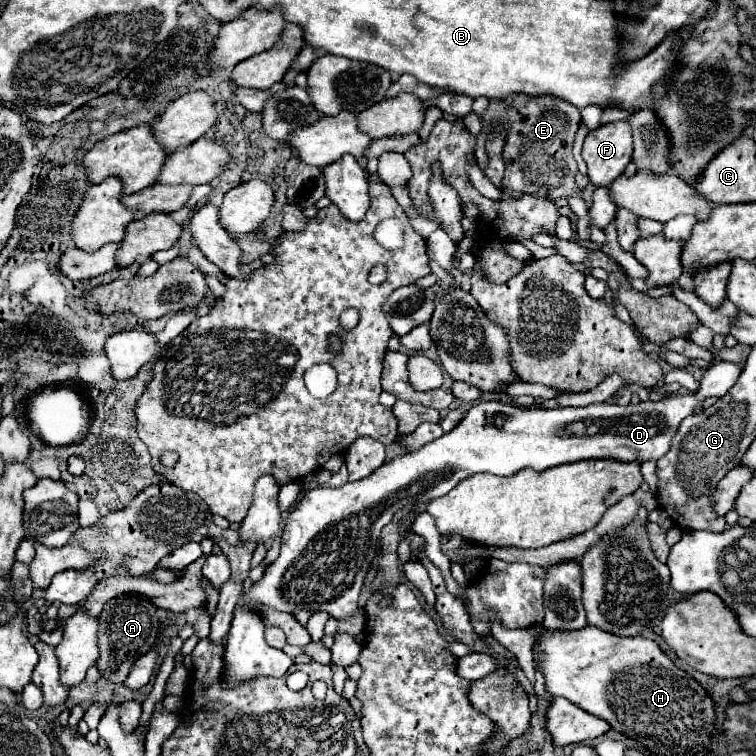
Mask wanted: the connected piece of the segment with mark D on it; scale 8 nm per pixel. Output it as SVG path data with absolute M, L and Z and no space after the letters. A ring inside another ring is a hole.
M712 361L704 369L698 393L671 395L656 403L646 401L628 407L596 403L566 409L524 409L502 401L478 403L450 433L416 451L390 459L360 481L346 483L338 489L304 489L302 499L296 501L284 523L280 555L264 569L262 579L240 595L234 607L224 653L224 685L234 687L234 683L240 685L260 675L282 677L294 663L292 657L264 643L262 635L266 627L260 615L264 607L274 611L326 611L334 619L358 607L362 581L376 555L380 531L398 509L442 497L462 479L482 471L510 477L526 467L544 471L582 459L614 457L618 461L656 461L670 449L670 439L682 419L702 409L704 399L726 395L742 369L742 363ZM572 423L584 425L580 435L572 433Z

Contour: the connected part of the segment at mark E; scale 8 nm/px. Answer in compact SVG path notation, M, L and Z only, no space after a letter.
M514 93L506 99L490 99L488 109L480 115L482 131L476 137L476 161L478 167L486 167L488 157L484 149L484 141L488 137L490 125L494 121L508 123L506 137L506 175L502 179L502 191L518 199L520 195L534 195L548 201L556 201L558 197L568 197L576 193L574 175L578 171L576 161L572 157L574 135L580 127L580 109L564 99L554 95L524 95Z

